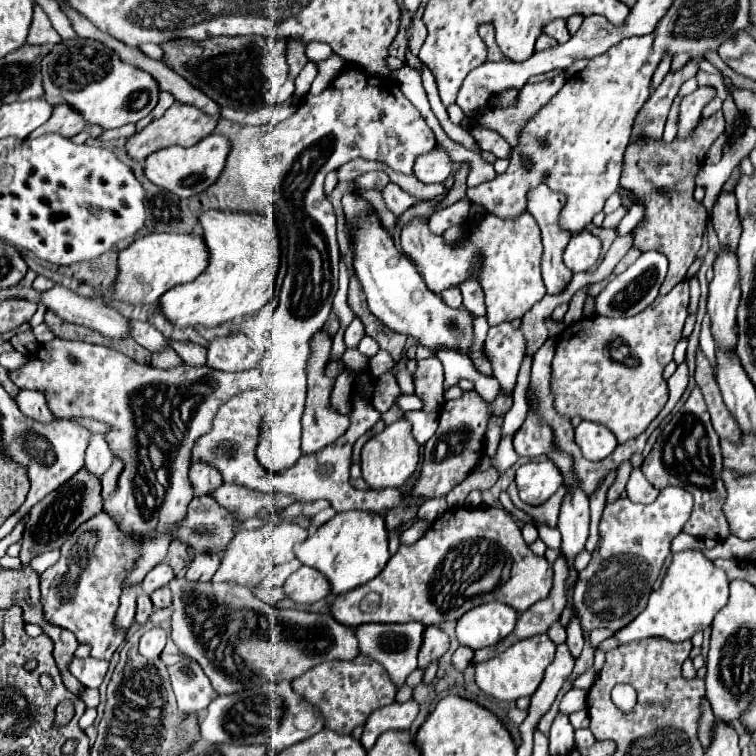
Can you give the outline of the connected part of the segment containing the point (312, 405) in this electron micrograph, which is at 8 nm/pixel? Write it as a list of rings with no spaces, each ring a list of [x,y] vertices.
[[[318,332],[312,340],[312,358],[306,368],[308,387],[304,416],[302,416],[302,452],[304,454],[314,454],[314,452],[326,448],[328,444],[336,442],[350,426],[350,418],[338,414],[330,406],[330,394],[335,379],[326,377],[323,372],[329,362],[330,346],[332,346],[332,342],[330,342],[328,334],[324,334],[324,332]]]

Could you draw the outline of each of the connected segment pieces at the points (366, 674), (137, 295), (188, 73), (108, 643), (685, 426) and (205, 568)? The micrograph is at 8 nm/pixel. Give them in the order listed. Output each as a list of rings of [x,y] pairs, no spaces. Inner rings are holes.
[[[358,654],[354,660],[332,660],[330,664],[318,664],[318,668],[310,668],[310,672],[294,680],[294,690],[312,704],[320,706],[326,718],[326,728],[340,734],[350,734],[356,726],[362,726],[376,708],[392,704],[398,688],[376,660]]]
[[[146,234],[134,240],[126,250],[118,256],[118,278],[112,290],[114,300],[130,302],[130,304],[148,304],[156,302],[164,292],[178,284],[186,284],[194,280],[200,272],[206,270],[210,260],[208,246],[202,236],[196,234]]]
[[[220,36],[204,42],[172,40],[162,44],[164,64],[186,78],[194,88],[202,90],[220,106],[252,112],[262,106],[276,104],[276,92],[288,78],[286,40],[262,36]]]
[[[106,512],[86,520],[64,542],[60,560],[40,576],[40,602],[46,622],[70,630],[80,644],[88,644],[92,658],[110,660],[124,640],[122,632],[112,626],[122,592],[120,584],[136,558],[138,548],[134,540],[120,532]]]
[[[694,388],[672,420],[662,428],[652,452],[644,458],[642,472],[654,488],[684,486],[694,496],[694,510],[684,526],[684,532],[696,538],[726,540],[730,536],[726,516],[722,514],[722,504],[726,500],[726,488],[720,478],[722,456],[718,434],[710,424],[710,414],[706,410],[704,396],[700,388]]]
[[[202,554],[202,556],[196,556],[190,564],[190,570],[186,574],[188,580],[196,580],[196,582],[208,582],[214,572],[218,570],[218,564],[220,564],[220,556],[218,554]]]

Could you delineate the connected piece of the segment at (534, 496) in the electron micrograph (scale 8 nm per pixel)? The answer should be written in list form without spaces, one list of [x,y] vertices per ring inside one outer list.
[[[528,462],[516,470],[516,486],[522,502],[538,506],[546,502],[560,486],[562,474],[554,462]]]

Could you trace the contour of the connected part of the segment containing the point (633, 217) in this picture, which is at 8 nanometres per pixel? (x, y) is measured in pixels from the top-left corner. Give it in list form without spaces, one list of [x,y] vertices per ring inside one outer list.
[[[634,204],[634,206],[626,212],[624,220],[616,226],[616,234],[618,234],[618,236],[626,236],[626,234],[640,222],[640,218],[642,218],[642,208]]]

